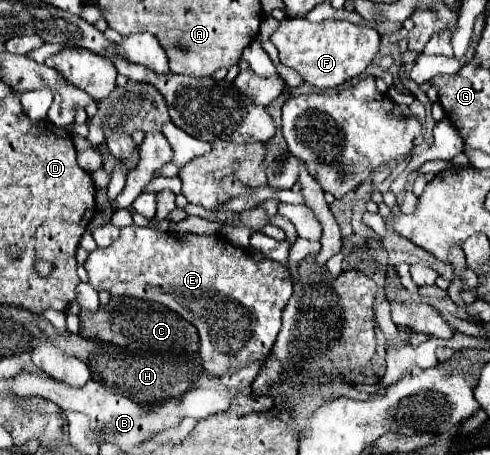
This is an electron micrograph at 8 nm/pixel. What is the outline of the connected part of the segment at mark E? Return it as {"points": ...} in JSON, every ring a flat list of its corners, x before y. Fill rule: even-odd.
{"points":[[128,226,120,230,120,238,108,248,96,248,90,252,84,268,90,276,90,284,100,290,108,288,112,296,132,296,150,302,160,302,182,318,192,322,200,334,200,356,204,370,214,376,222,376,228,370,242,368,254,360,262,360,274,346,274,340,282,328,282,312,292,296,290,272,274,260,254,260,248,250,230,244,218,234,176,234,158,232,152,228]]}

